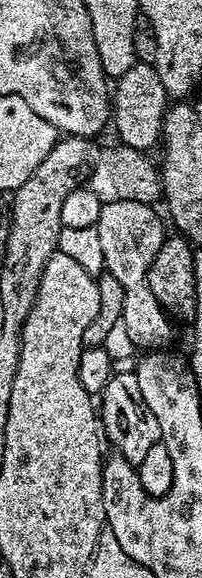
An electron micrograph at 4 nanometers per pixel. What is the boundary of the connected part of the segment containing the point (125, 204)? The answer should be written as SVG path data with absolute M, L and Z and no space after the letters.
M135 200L106 202L101 208L96 228L105 257L104 272L115 276L126 292L133 292L137 282L146 281L151 268L151 260L155 260L155 256L159 256L159 248L163 248L167 237L166 223L163 218L163 223L161 223L160 216L153 209L154 207L150 203Z

